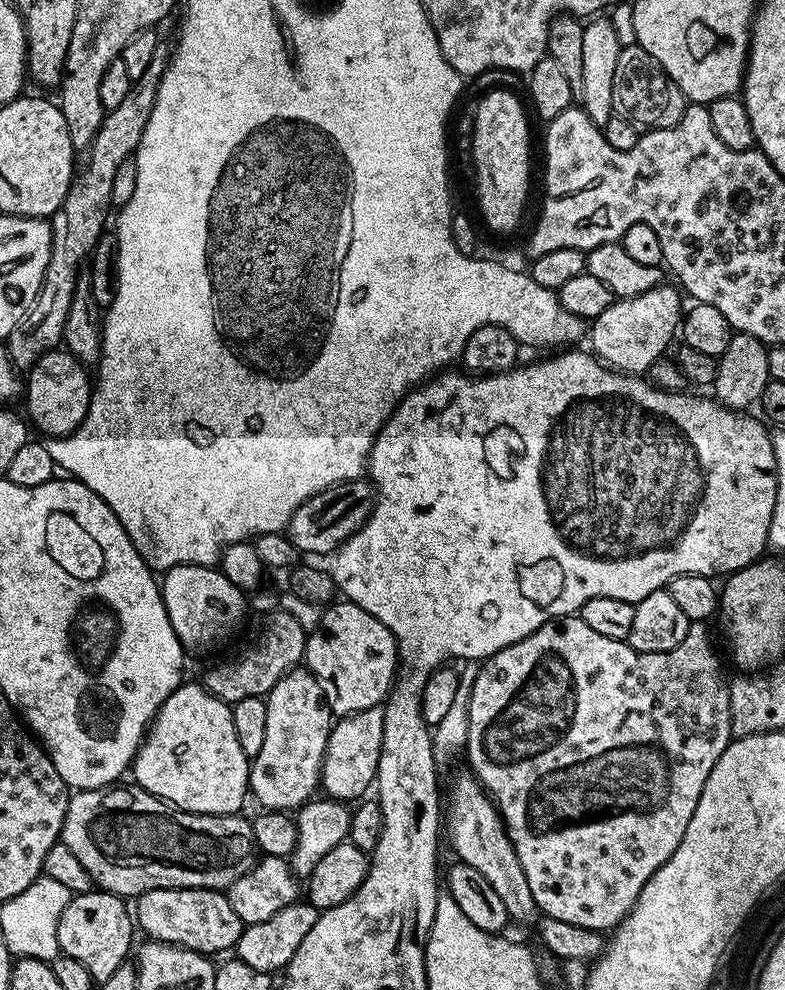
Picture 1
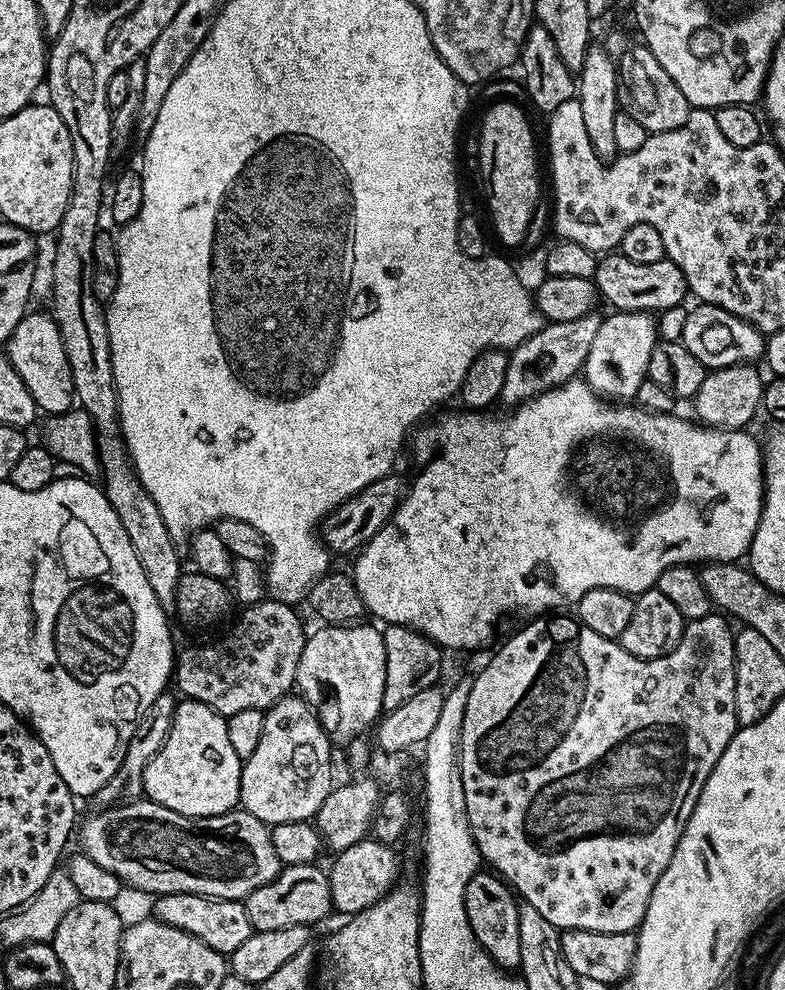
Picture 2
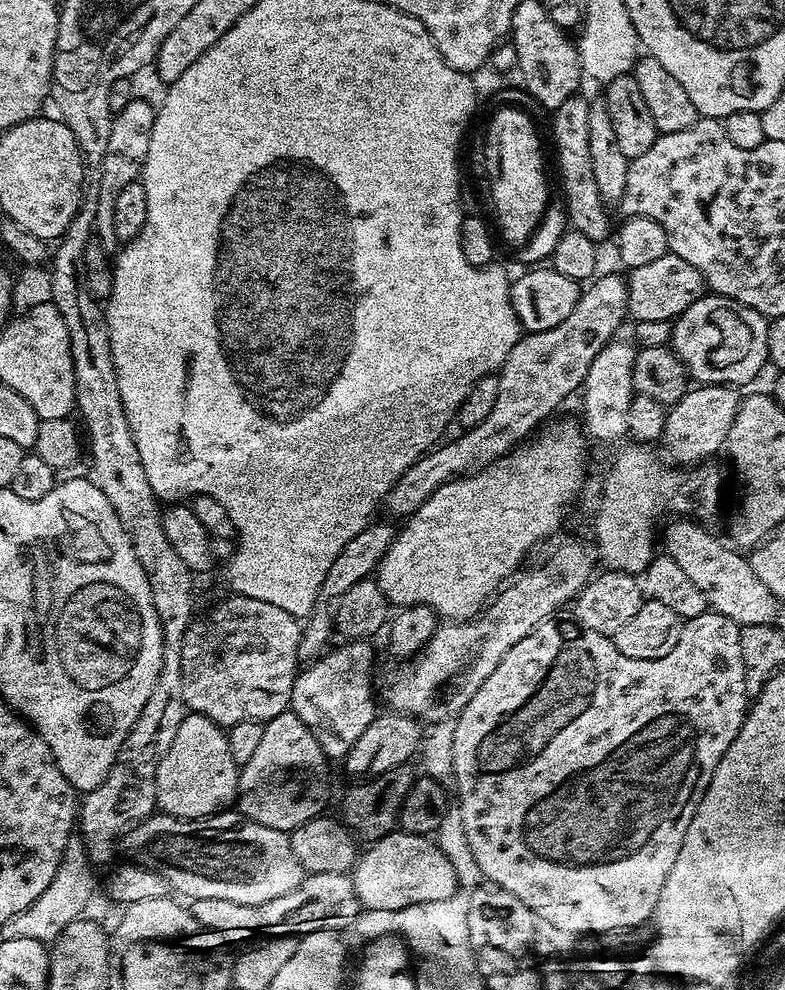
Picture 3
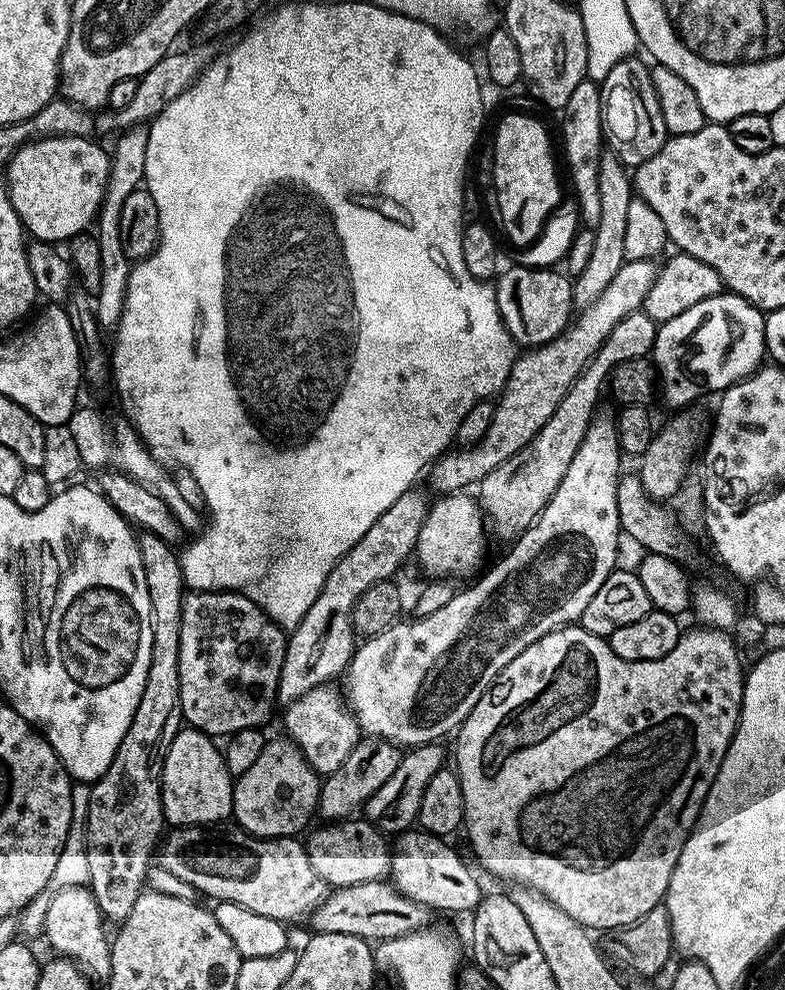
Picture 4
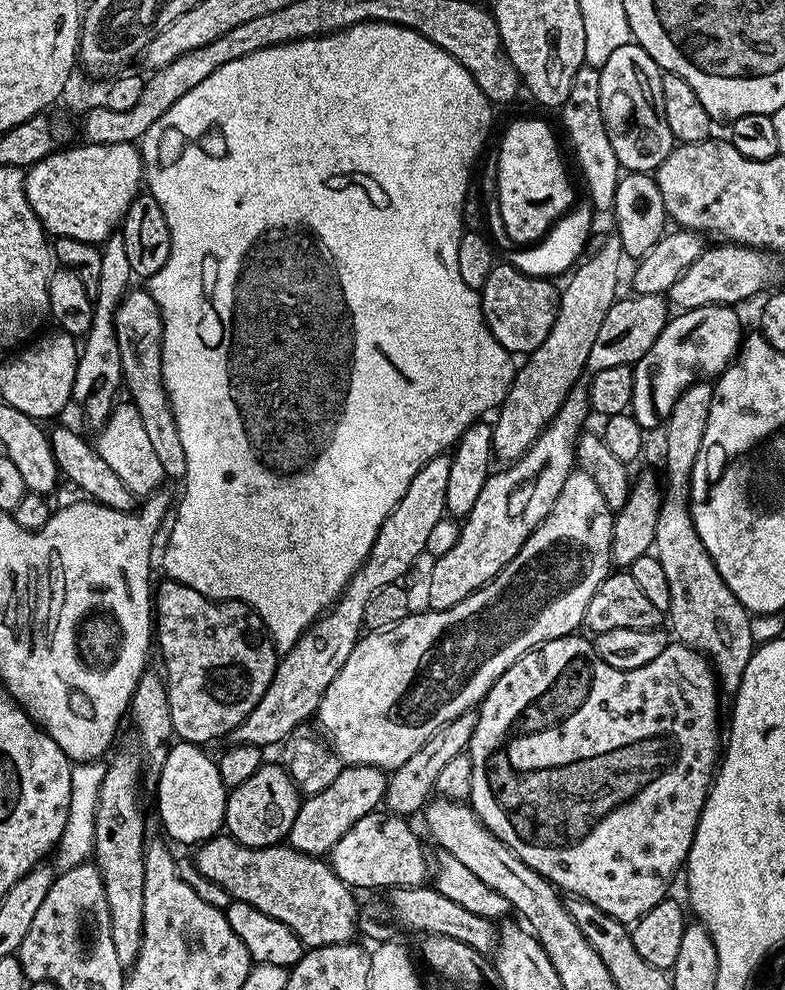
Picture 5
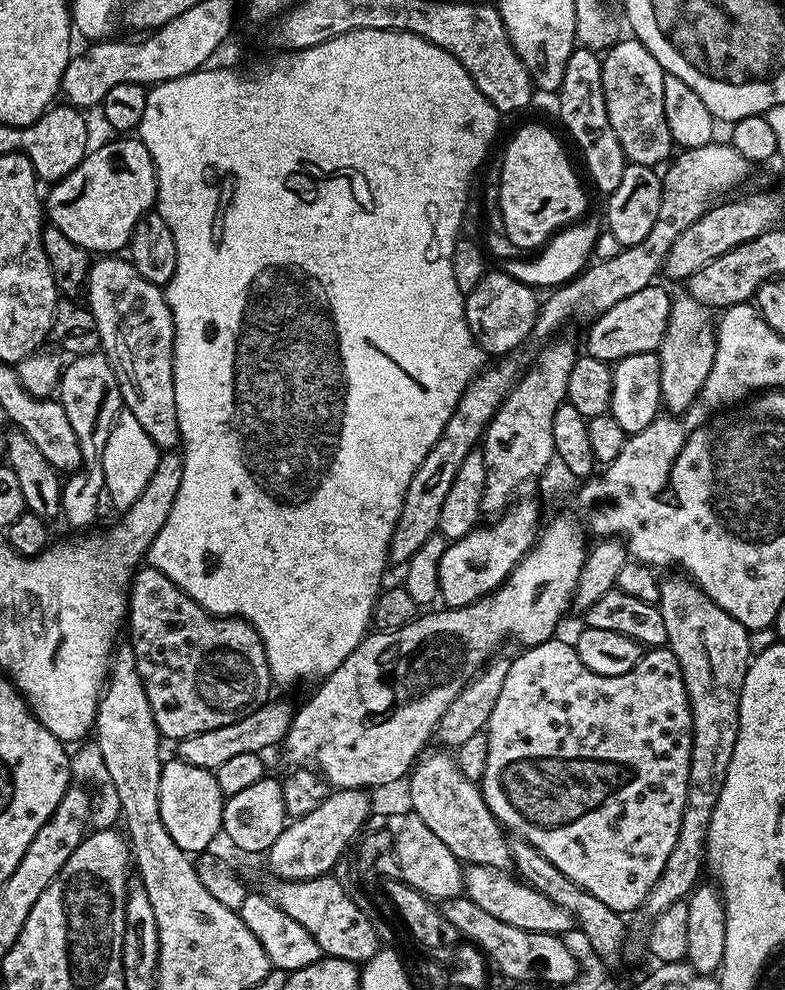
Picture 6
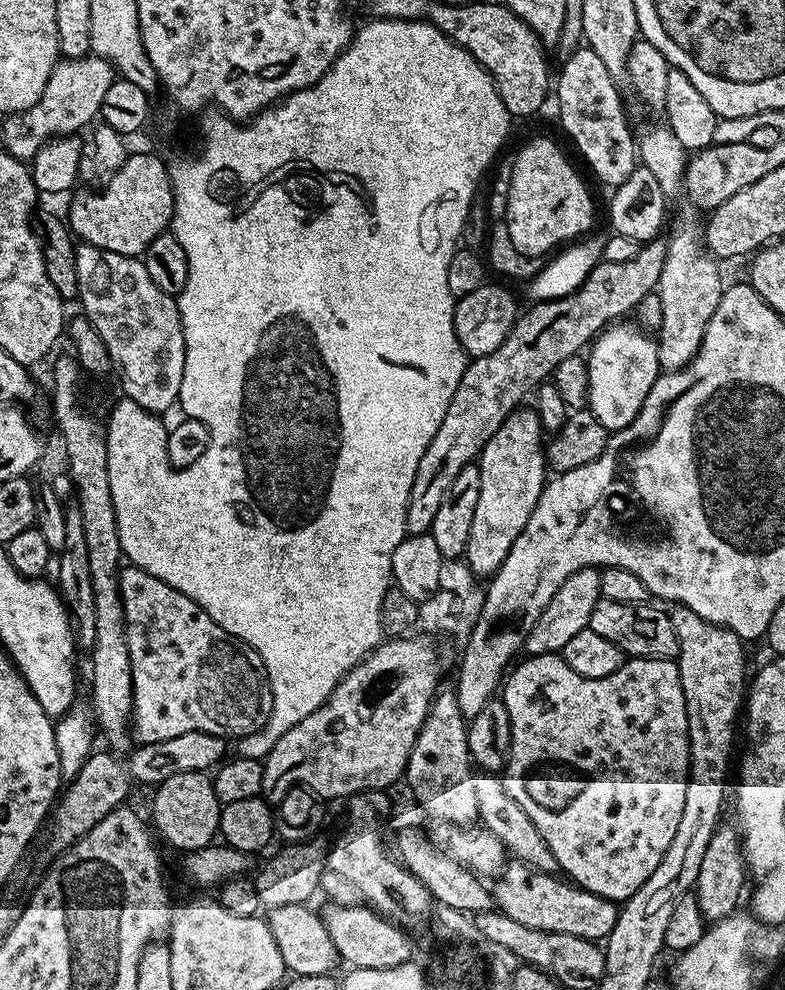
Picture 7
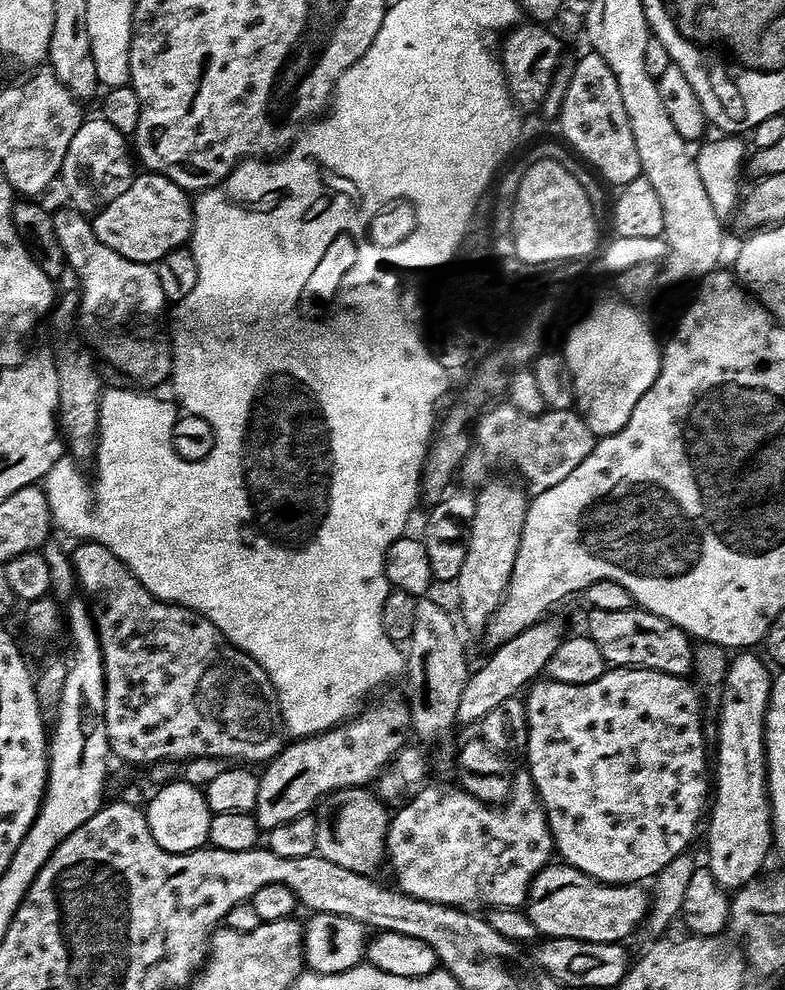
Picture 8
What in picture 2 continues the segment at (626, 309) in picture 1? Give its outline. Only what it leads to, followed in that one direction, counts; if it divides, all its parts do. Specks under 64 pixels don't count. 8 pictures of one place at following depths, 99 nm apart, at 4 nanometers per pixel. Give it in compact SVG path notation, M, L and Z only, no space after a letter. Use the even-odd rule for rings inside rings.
M618 312L601 319L596 325L594 342L586 354L582 379L592 387L597 396L616 402L635 401L638 386L648 375L650 354L658 343L657 317L647 312Z

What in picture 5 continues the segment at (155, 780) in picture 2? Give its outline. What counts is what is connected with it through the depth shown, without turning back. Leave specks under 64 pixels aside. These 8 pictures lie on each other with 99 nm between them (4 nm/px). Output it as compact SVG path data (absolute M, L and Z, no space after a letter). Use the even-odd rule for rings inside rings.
M176 742L165 751L164 759L159 765L161 768L160 781L156 784L156 808L160 811L160 820L164 823L165 830L168 831L169 841L177 840L180 844L199 846L224 828L224 811L229 789L224 787L222 774L218 774L216 760L208 757L204 752L207 751L201 745Z

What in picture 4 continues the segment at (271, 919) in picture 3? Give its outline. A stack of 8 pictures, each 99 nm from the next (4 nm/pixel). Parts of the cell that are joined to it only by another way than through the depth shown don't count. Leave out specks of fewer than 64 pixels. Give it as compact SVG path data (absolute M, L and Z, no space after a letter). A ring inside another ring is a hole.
M375 880L345 888L332 888L324 901L310 913L310 921L313 933L354 934L369 942L379 942L427 929L430 924L428 916L430 910L426 906L406 898L391 883Z

